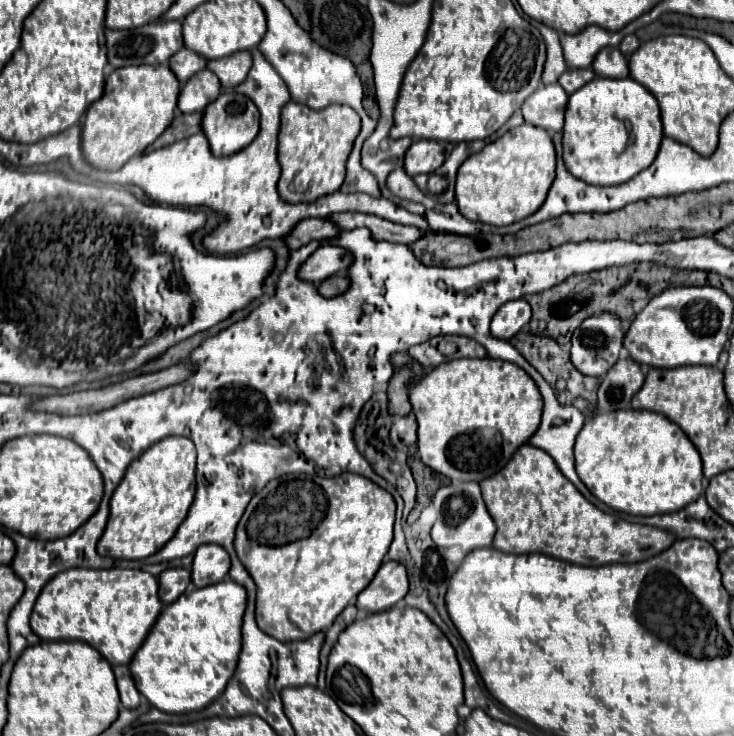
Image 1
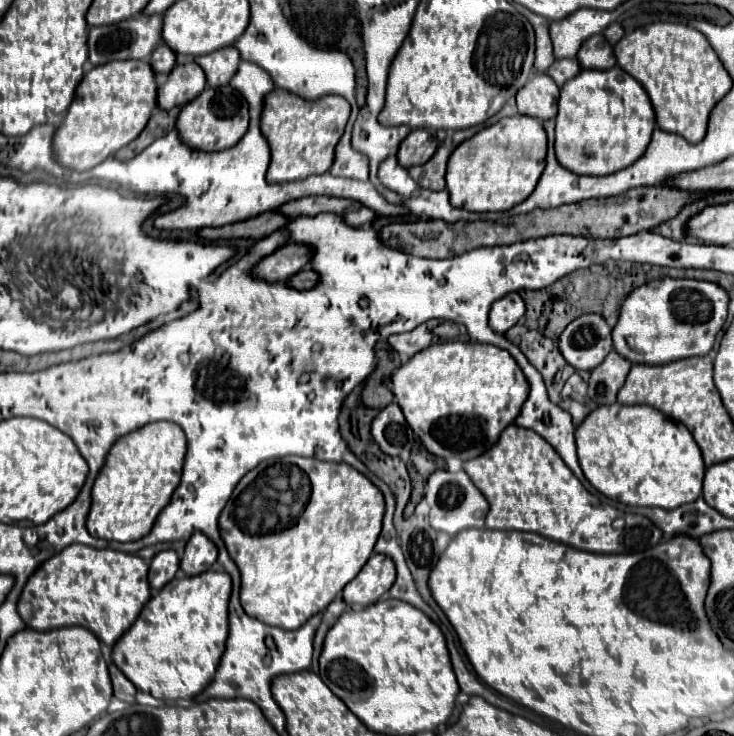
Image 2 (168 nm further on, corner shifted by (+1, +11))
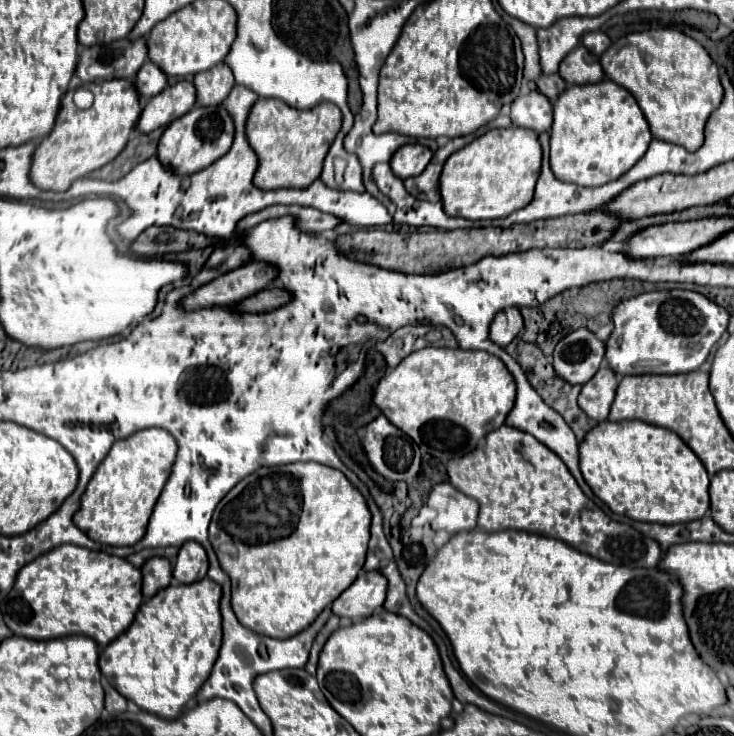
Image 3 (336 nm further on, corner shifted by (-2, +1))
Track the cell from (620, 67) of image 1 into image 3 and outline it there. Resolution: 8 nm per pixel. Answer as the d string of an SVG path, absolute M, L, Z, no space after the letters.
M582 45L570 51L566 59L562 59L558 75L566 79L568 85L582 85L582 83L598 83L604 79L604 71L600 67L598 57L586 51Z

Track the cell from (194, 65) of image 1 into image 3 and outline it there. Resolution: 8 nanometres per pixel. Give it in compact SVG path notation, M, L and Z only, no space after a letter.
M146 61L134 79L134 87L138 87L140 97L150 99L166 87L166 75L154 63Z

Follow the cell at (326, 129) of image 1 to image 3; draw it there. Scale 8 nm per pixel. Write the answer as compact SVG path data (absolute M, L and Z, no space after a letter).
M258 99L248 115L246 139L258 157L254 185L258 189L308 187L320 177L322 161L340 129L342 113L334 103L320 103L308 111L288 107L280 99Z

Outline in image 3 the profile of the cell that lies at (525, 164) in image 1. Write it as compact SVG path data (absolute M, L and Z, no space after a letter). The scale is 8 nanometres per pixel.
M508 127L490 129L482 137L454 151L440 175L442 209L450 217L464 219L500 219L530 203L542 163L538 135L532 129Z

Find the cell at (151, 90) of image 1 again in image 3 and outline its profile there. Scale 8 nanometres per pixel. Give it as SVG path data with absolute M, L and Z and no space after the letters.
M124 79L90 83L94 103L90 109L78 109L72 101L72 91L62 97L60 111L50 135L46 135L34 151L30 181L42 191L66 191L72 181L110 163L126 145L128 135L140 117L140 101L134 85Z

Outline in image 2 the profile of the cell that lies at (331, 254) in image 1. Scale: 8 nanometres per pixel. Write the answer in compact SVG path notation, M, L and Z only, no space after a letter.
M287 243L277 249L273 255L259 261L255 267L255 275L267 281L287 281L295 273L299 273L307 263L311 263L313 249L303 243Z

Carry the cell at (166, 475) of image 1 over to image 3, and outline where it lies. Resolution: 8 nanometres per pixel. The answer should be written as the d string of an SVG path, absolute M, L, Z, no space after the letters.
M142 429L126 439L116 441L108 451L108 455L102 459L102 463L98 465L86 491L82 493L80 509L78 513L74 513L74 525L78 525L80 531L84 531L90 539L106 545L134 545L136 541L140 541L146 533L146 525L152 515L152 509L170 475L172 463L176 459L176 451L178 445L174 437L164 429Z

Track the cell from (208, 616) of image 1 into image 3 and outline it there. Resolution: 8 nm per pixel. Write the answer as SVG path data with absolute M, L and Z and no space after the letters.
M208 577L188 585L178 587L168 585L160 589L154 597L142 603L138 615L134 617L134 623L122 635L118 635L114 643L106 645L100 651L98 659L100 673L108 679L112 687L118 689L122 697L136 703L142 711L154 713L162 719L176 719L184 709L186 701L198 693L218 657L218 649L222 643L222 617L218 607L220 597L222 597L220 585Z

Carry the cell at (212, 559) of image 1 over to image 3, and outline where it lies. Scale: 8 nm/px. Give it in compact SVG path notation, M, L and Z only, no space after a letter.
M186 541L176 557L176 565L172 569L172 577L180 583L194 583L208 573L208 557L200 543Z

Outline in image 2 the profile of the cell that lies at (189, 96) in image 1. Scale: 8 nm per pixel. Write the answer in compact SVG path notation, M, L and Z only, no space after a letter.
M197 63L177 65L167 81L159 87L157 103L163 109L173 109L175 105L185 105L195 99L207 85L207 77Z

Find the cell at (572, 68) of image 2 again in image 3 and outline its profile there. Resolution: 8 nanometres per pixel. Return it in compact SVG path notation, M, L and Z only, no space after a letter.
M554 73L554 75L542 75L542 77L538 77L538 79L536 79L536 87L538 87L538 91L540 91L542 95L546 95L550 101L556 101L558 95L564 91L566 83L562 81L560 75Z

